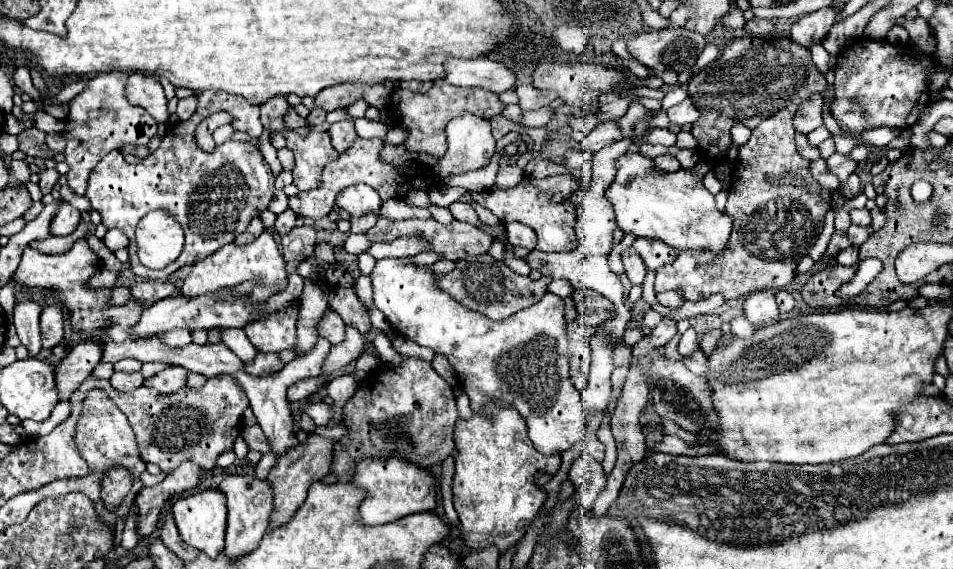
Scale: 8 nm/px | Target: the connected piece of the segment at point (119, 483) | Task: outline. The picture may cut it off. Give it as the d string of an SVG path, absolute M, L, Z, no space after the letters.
M116 465L106 471L106 475L100 481L100 487L102 487L100 497L104 501L104 507L108 511L116 511L132 487L132 475L128 469Z

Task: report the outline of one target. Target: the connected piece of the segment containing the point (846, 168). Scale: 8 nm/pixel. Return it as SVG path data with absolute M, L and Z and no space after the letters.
M840 153L830 155L826 161L828 161L828 169L840 179L840 183L844 183L848 179L848 175L854 173L854 169L858 165L858 161L850 159L848 155L840 155Z

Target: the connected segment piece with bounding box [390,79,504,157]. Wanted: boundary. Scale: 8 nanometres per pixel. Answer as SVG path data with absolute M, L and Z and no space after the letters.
M444 79L434 81L432 89L426 93L412 93L408 89L396 89L390 95L390 103L394 107L394 115L396 115L396 123L400 123L404 129L410 131L410 137L404 141L404 145L414 152L430 153L434 157L442 157L444 151L448 149L446 143L446 125L450 119L458 117L458 115L476 115L476 117L484 117L484 119L492 119L496 115L502 113L504 103L498 99L496 93L486 91L486 89L464 89L464 87L456 87L446 83Z

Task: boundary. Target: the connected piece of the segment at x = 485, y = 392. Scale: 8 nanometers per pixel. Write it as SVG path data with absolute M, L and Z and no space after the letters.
M380 259L372 271L376 307L386 315L394 331L406 335L422 347L430 347L434 353L442 353L452 363L474 413L490 415L484 411L484 405L488 403L498 403L504 407L510 405L518 409L518 413L524 417L530 431L530 439L542 455L556 455L574 447L584 435L584 407L580 393L570 381L564 299L554 293L546 293L532 307L518 311L504 321L492 321L486 315L470 311L468 307L464 309L464 305L452 299L446 291L432 287L438 283L440 277L444 275L432 273L428 265L418 267L406 259Z

